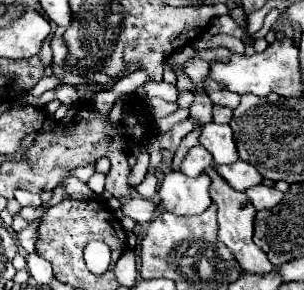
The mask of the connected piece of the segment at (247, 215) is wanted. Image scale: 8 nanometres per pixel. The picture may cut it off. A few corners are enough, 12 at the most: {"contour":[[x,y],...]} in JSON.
{"contour":[[207,168],[217,240],[245,274],[273,264],[253,242],[255,206]]}

